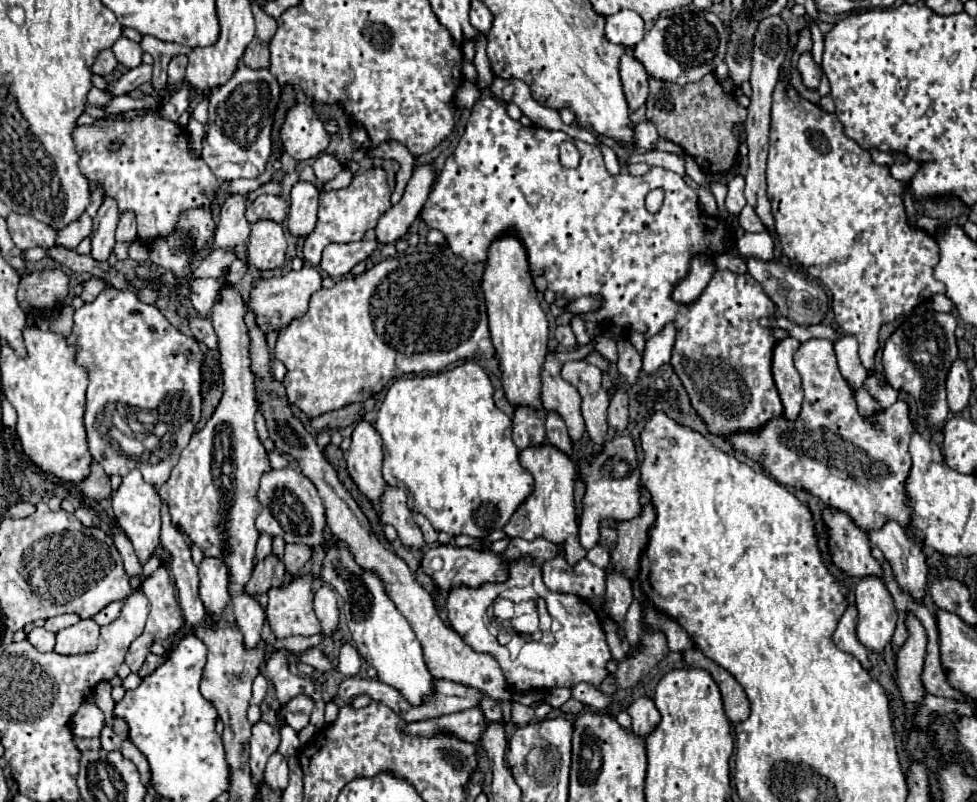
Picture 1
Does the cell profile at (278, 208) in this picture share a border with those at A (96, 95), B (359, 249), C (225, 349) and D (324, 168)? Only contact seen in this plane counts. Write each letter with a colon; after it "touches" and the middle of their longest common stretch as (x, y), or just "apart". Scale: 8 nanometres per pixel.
A: apart
B: apart
C: apart
D: apart

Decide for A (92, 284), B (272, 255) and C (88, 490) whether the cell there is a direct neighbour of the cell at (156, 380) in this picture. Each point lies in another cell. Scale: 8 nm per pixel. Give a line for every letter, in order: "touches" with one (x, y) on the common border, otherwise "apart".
A: touches (97, 295)
B: apart
C: touches (102, 468)

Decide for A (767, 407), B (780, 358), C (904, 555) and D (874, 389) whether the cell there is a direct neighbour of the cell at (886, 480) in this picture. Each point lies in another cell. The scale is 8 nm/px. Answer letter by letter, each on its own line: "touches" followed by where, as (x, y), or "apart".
A: touches (758, 430)
B: touches (801, 386)
C: touches (886, 523)
D: touches (889, 405)

